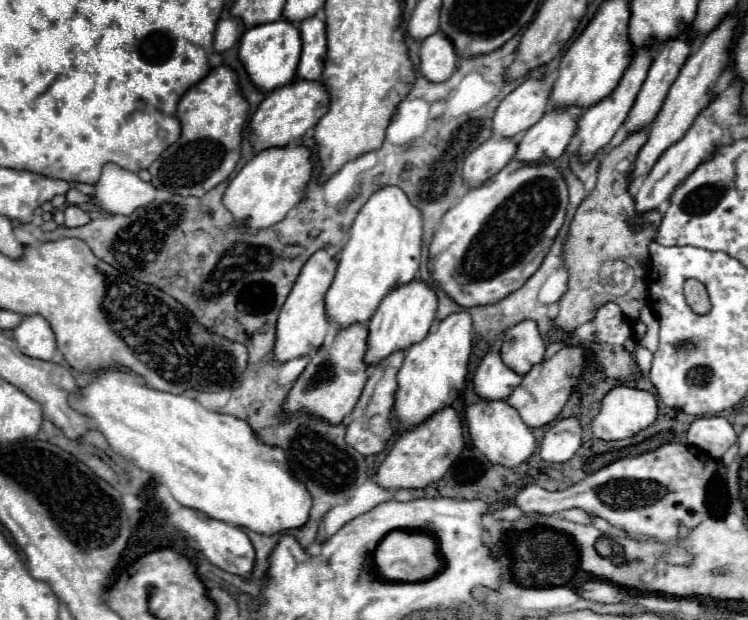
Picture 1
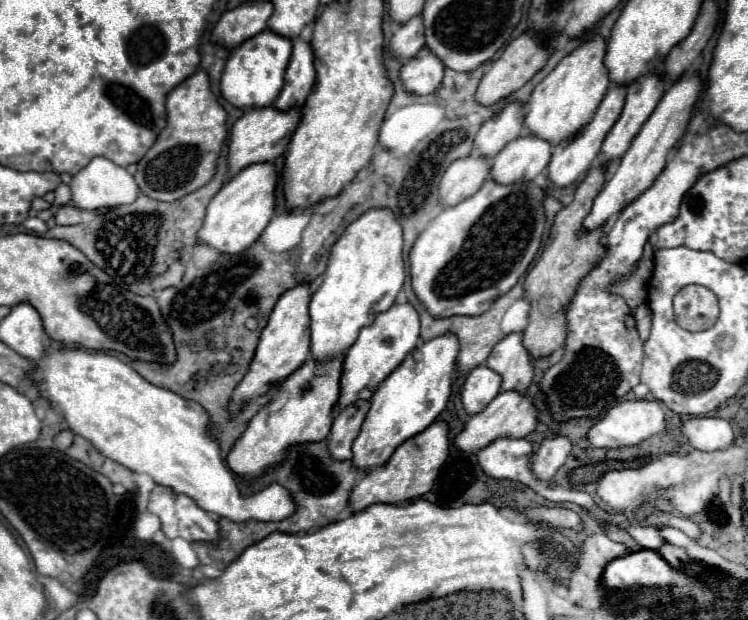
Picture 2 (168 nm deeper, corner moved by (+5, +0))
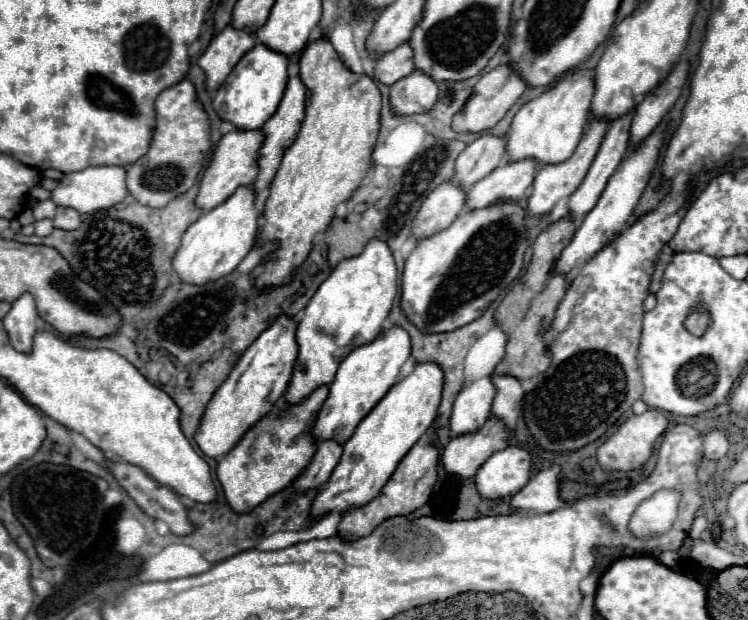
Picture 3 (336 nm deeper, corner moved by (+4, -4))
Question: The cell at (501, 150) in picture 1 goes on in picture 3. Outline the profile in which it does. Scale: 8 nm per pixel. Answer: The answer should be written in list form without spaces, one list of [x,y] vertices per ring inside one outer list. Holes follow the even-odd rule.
[[[454,181],[440,183],[422,203],[412,223],[412,235],[424,239],[446,229],[466,209],[466,195],[468,191],[462,191]]]

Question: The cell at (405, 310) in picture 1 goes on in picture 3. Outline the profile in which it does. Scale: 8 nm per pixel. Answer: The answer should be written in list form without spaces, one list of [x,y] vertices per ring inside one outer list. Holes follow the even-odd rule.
[[[398,325],[386,329],[374,341],[356,347],[340,363],[336,379],[330,385],[330,395],[318,413],[318,419],[316,419],[312,433],[318,439],[336,439],[338,443],[346,443],[352,437],[356,425],[370,413],[370,409],[396,383],[400,367],[410,357],[410,351],[412,351],[410,335],[404,327],[398,327]]]

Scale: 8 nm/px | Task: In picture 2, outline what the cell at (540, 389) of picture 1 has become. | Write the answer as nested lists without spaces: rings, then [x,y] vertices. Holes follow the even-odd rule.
[[[503,391],[499,393],[485,411],[473,415],[469,419],[469,423],[463,427],[463,431],[453,439],[455,447],[463,453],[477,453],[479,449],[487,447],[489,443],[493,443],[497,437],[511,437],[511,439],[521,439],[525,435],[529,435],[537,425],[537,417],[535,417],[535,409],[533,403],[527,395],[519,395],[517,391]]]

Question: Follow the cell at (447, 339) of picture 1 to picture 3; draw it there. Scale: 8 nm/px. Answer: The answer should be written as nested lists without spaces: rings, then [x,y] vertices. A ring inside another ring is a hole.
[[[416,363],[414,371],[390,387],[378,405],[360,421],[354,435],[344,443],[344,453],[330,481],[314,499],[312,515],[320,517],[330,511],[346,511],[366,505],[374,499],[392,477],[400,459],[430,429],[442,399],[444,371],[436,363]]]

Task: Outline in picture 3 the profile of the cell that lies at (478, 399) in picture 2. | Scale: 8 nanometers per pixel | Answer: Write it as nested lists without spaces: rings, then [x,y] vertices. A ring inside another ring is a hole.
[[[482,377],[468,383],[454,401],[454,409],[450,417],[452,433],[462,435],[480,429],[484,421],[490,417],[494,395],[496,395],[496,387],[490,377]]]

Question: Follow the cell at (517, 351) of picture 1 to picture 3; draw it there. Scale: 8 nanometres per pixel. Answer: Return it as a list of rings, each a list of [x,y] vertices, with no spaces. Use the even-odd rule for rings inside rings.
[[[492,375],[492,383],[498,389],[492,403],[492,415],[514,429],[516,417],[520,413],[520,403],[524,397],[522,383],[520,379],[514,379],[514,375]]]

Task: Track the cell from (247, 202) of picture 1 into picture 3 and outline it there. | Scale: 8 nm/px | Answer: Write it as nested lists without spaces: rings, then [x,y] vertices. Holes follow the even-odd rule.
[[[252,185],[238,187],[224,203],[206,211],[186,229],[182,245],[172,261],[180,279],[186,283],[204,285],[206,281],[214,281],[232,273],[258,239],[258,217],[260,213],[256,209],[256,193]]]

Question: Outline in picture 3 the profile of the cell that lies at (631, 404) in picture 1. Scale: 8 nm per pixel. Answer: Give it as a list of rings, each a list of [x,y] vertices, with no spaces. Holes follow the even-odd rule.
[[[648,409],[642,415],[632,415],[628,421],[624,421],[616,433],[612,437],[608,437],[596,451],[598,463],[602,465],[602,469],[616,469],[616,471],[630,471],[630,469],[638,469],[640,465],[644,465],[652,453],[652,445],[656,443],[656,439],[666,431],[668,427],[668,419],[664,417],[664,413],[660,413],[658,409]]]

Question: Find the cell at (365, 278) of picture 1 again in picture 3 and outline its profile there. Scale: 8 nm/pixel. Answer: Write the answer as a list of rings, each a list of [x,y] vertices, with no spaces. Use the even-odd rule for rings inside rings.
[[[370,239],[360,255],[342,259],[332,269],[330,277],[318,287],[304,309],[302,321],[298,323],[296,341],[300,351],[284,399],[288,403],[298,403],[316,387],[332,383],[340,361],[358,345],[370,343],[380,335],[382,323],[392,309],[396,293],[398,271],[394,255],[390,255],[390,247],[386,247],[382,239]]]

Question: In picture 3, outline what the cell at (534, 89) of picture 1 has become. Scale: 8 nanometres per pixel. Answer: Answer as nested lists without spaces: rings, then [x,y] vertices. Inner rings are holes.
[[[482,133],[456,159],[456,179],[468,189],[506,159],[506,137]]]

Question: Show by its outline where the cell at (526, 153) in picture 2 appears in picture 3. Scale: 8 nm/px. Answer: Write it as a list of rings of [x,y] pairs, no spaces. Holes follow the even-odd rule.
[[[534,159],[498,165],[490,175],[486,175],[486,179],[480,179],[468,191],[468,209],[480,209],[508,199],[524,199],[534,183],[536,171],[538,163],[534,163]]]

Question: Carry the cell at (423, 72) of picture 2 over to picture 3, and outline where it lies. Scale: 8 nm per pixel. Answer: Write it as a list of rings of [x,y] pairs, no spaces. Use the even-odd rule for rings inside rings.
[[[414,69],[406,79],[400,79],[390,87],[390,103],[394,113],[412,115],[424,113],[434,107],[438,99],[438,83],[430,79],[430,75],[422,75],[422,71]]]

